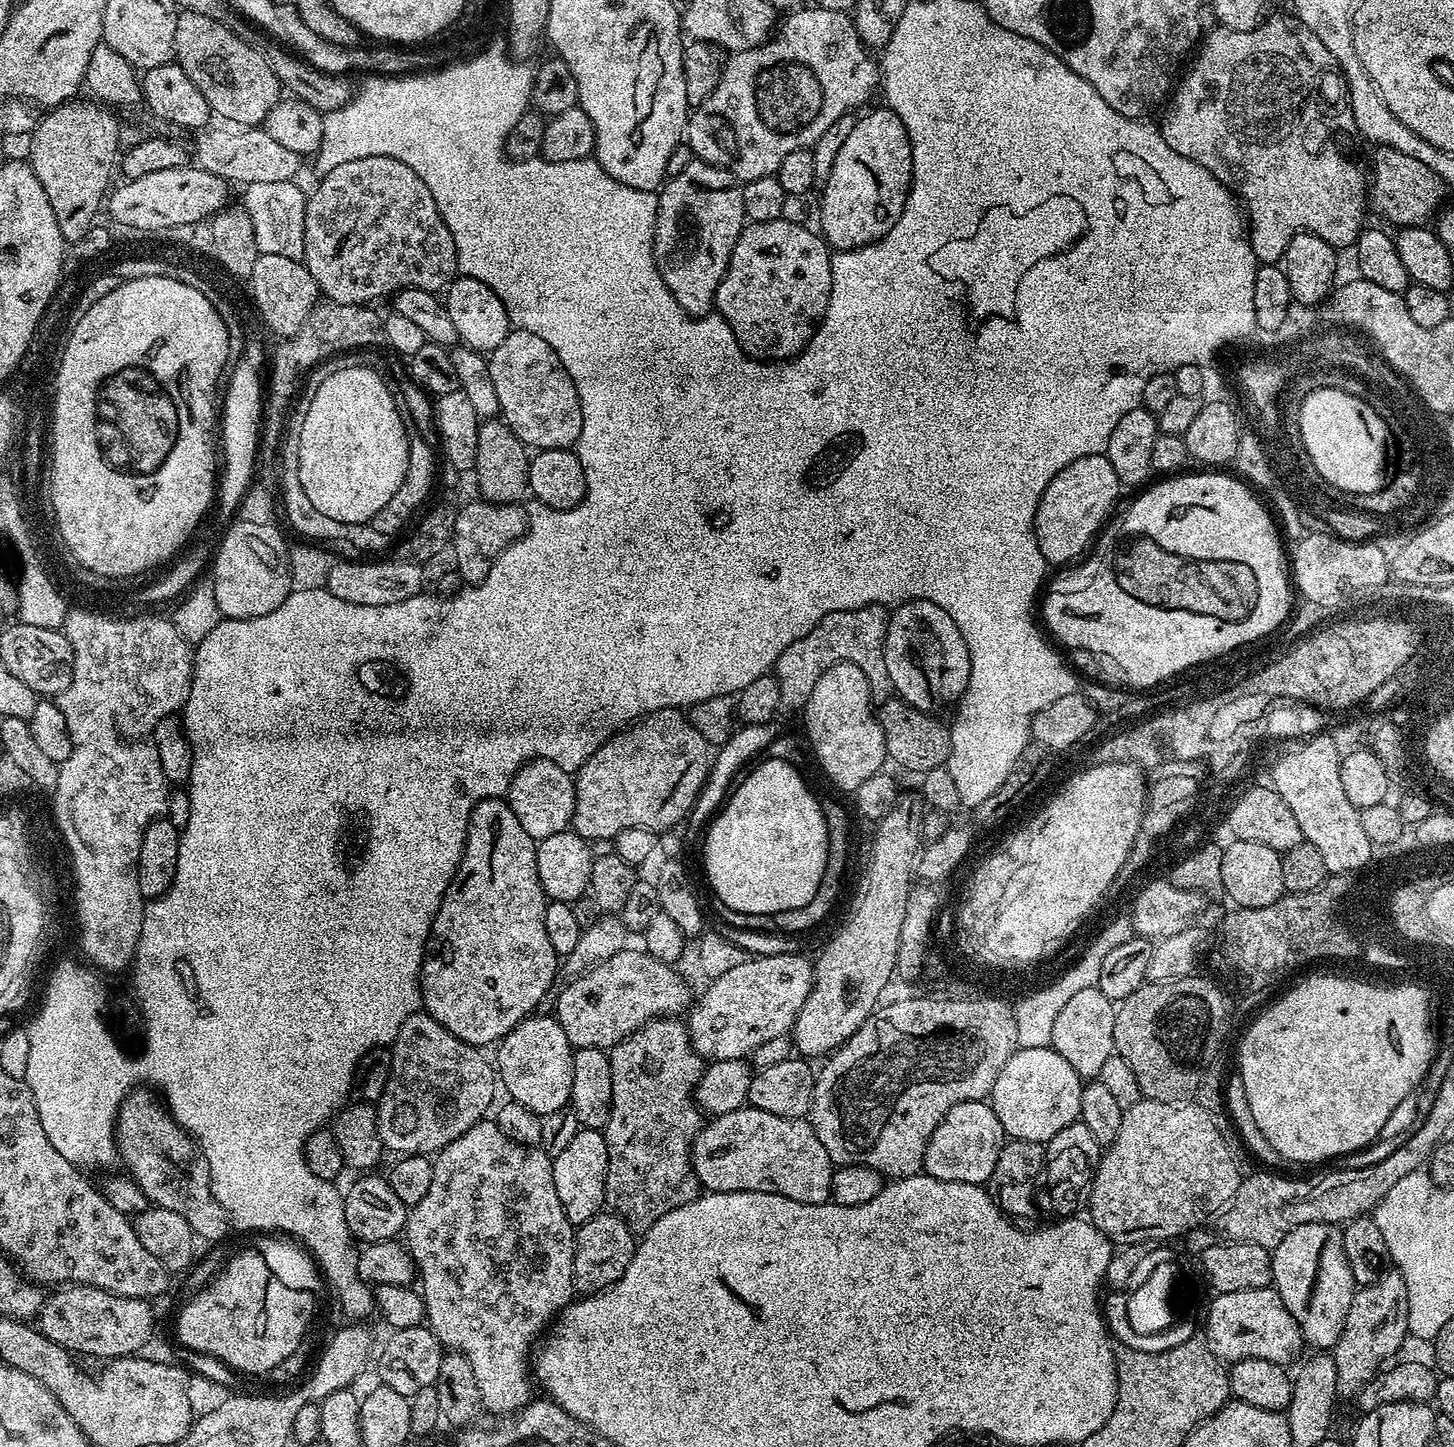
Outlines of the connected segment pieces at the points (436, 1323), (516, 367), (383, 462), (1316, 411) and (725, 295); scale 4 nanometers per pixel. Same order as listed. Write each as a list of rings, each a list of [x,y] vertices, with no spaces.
[[[485,1118],[474,1126],[470,1126],[470,1130],[466,1130],[466,1134],[454,1138],[454,1142],[447,1144],[441,1152],[435,1153],[432,1168],[433,1177],[430,1190],[423,1195],[420,1202],[410,1208],[408,1220],[404,1224],[402,1233],[406,1247],[412,1253],[412,1260],[416,1263],[419,1283],[424,1283],[422,1295],[427,1327],[432,1329],[433,1334],[445,1349],[464,1355],[466,1361],[470,1362],[470,1367],[474,1370],[475,1381],[478,1382],[481,1402],[489,1413],[501,1416],[507,1412],[517,1412],[519,1408],[526,1406],[534,1396],[534,1392],[532,1392],[534,1376],[530,1371],[530,1357],[533,1355],[534,1345],[537,1343],[536,1335],[540,1331],[543,1333],[553,1323],[554,1318],[559,1317],[560,1313],[574,1299],[572,1263],[576,1249],[576,1228],[566,1218],[566,1210],[562,1210],[562,1201],[558,1198],[558,1190],[554,1190],[552,1157],[546,1155],[539,1146],[519,1144],[506,1138],[506,1134],[502,1134],[502,1130],[498,1130],[495,1122]]]
[[[509,331],[508,336],[488,356],[490,378],[498,393],[500,416],[514,435],[529,449],[571,449],[582,434],[582,406],[568,371],[558,362],[558,354],[550,350],[550,342],[542,342],[538,334]]]
[[[342,366],[337,373],[318,386],[318,392],[314,394],[314,398],[309,404],[306,420],[302,425],[301,442],[298,446],[298,474],[304,480],[306,496],[310,498],[314,510],[322,511],[326,514],[326,518],[334,518],[334,522],[339,524],[367,525],[374,518],[374,514],[378,514],[378,510],[382,510],[382,506],[386,506],[386,502],[390,502],[390,497],[396,493],[398,486],[402,486],[402,478],[406,474],[408,460],[408,440],[409,434],[395,408],[394,398],[390,396],[390,390],[387,389],[387,382],[383,375],[379,371],[376,373],[372,368]]]
[[[1340,386],[1319,388],[1309,393],[1301,402],[1299,421],[1305,450],[1309,452],[1318,474],[1326,482],[1358,496],[1369,495],[1385,486],[1384,459],[1388,456],[1389,427],[1384,423],[1384,419],[1371,408],[1363,395],[1355,396],[1352,392],[1343,392]]]
[[[771,220],[770,222],[758,222],[757,224],[748,222],[740,231],[738,242],[734,246],[734,250],[730,254],[730,262],[726,270],[722,282],[716,291],[715,311],[730,326],[730,330],[734,334],[737,344],[746,355],[757,360],[765,362],[779,362],[797,356],[803,352],[804,347],[810,342],[810,338],[816,332],[816,327],[820,325],[820,319],[824,316],[826,306],[830,302],[830,290],[832,289],[832,257],[823,235],[811,232],[811,227],[803,224],[795,224],[794,222],[786,222],[785,220]]]

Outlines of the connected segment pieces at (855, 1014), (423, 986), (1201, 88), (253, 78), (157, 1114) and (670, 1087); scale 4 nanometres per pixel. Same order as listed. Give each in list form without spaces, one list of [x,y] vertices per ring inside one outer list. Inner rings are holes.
[[[901,795],[895,801],[897,804],[881,815],[875,825],[876,837],[872,840],[860,901],[848,921],[821,950],[820,957],[815,957],[812,989],[806,1002],[802,1002],[802,1010],[790,1033],[795,1051],[801,1057],[824,1058],[845,1044],[876,1011],[884,987],[894,977],[902,918],[906,918],[906,902],[914,887],[917,857],[922,851],[922,804],[913,796]]]
[[[507,799],[479,800],[472,808],[472,815],[468,818],[468,837],[464,839],[464,853],[460,858],[460,865],[456,868],[454,878],[436,911],[436,917],[428,935],[427,955],[425,955],[423,966],[420,967],[420,998],[423,1011],[427,1012],[429,1016],[433,1016],[442,1026],[446,1026],[446,1030],[450,1030],[450,1034],[454,1034],[467,1044],[485,1046],[484,1044],[493,1043],[492,1045],[495,1045],[503,1040],[507,1032],[514,1030],[539,1009],[536,1007],[543,1002],[544,995],[551,990],[552,983],[556,980],[556,972],[558,976],[558,957],[554,946],[550,946],[550,937],[546,934],[546,922],[544,921],[546,897],[544,887],[540,885],[538,878],[536,845],[537,841],[526,834],[522,830],[522,826],[518,824],[518,819],[514,816]]]
[[[1269,15],[1258,27],[1245,32],[1235,32],[1219,26],[1209,31],[1203,37],[1202,43],[1195,53],[1195,56],[1197,55],[1196,61],[1193,62],[1188,77],[1184,81],[1181,79],[1171,93],[1170,103],[1167,105],[1167,108],[1169,107],[1168,116],[1164,116],[1158,121],[1162,138],[1166,138],[1166,146],[1170,146],[1170,150],[1178,150],[1178,154],[1182,154],[1182,158],[1198,161],[1202,166],[1206,166],[1206,170],[1210,170],[1210,174],[1214,174],[1214,178],[1218,178],[1218,182],[1234,189],[1235,195],[1242,201],[1242,208],[1246,213],[1248,241],[1252,243],[1252,249],[1260,264],[1274,264],[1283,261],[1284,251],[1290,238],[1294,238],[1300,232],[1309,232],[1322,238],[1322,242],[1326,242],[1331,248],[1351,249],[1366,224],[1364,221],[1364,204],[1366,208],[1365,169],[1363,172],[1359,162],[1354,157],[1347,156],[1331,140],[1332,132],[1340,132],[1343,128],[1352,130],[1356,127],[1352,117],[1352,105],[1348,103],[1348,82],[1336,64],[1334,54],[1330,54],[1330,50],[1326,50],[1326,46],[1322,46],[1322,38],[1318,38],[1314,34],[1314,30],[1307,28],[1302,21],[1296,19],[1295,15],[1287,15]]]
[[[181,11],[176,18],[176,29],[174,30],[174,60],[175,63],[179,64],[182,70],[186,70],[186,78],[190,78],[190,82],[194,82],[194,86],[198,86],[198,90],[202,90],[202,94],[206,98],[208,105],[212,107],[213,113],[217,117],[221,116],[221,121],[231,122],[236,126],[260,126],[267,121],[268,115],[274,110],[274,106],[279,104],[282,99],[282,89],[280,86],[280,76],[278,72],[268,65],[268,60],[259,52],[256,48],[251,48],[244,40],[239,40],[234,33],[228,29],[229,25],[227,23],[220,23],[214,18],[206,17],[205,14],[200,14],[196,12]]]
[[[133,1090],[122,1102],[120,1112],[116,1115],[116,1150],[119,1163],[128,1167],[127,1175],[155,1207],[174,1210],[182,1214],[193,1226],[212,1224],[216,1215],[221,1215],[220,1204],[212,1195],[212,1179],[203,1152],[187,1130],[177,1120],[173,1120],[171,1112],[151,1091]]]
[[[680,1018],[651,1020],[622,1042],[610,1049],[612,1109],[604,1127],[608,1147],[608,1169],[604,1187],[604,1203],[633,1230],[647,1230],[670,1210],[686,1206],[701,1195],[700,1179],[692,1169],[692,1142],[702,1127],[701,1109],[693,1099],[696,1084],[703,1074],[706,1061],[698,1055],[688,1037],[688,1026]]]

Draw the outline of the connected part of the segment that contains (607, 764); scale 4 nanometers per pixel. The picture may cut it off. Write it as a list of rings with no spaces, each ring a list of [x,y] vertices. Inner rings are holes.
[[[660,708],[613,734],[588,761],[575,773],[576,801],[571,820],[571,831],[587,841],[596,838],[615,840],[622,830],[645,828],[660,834],[677,827],[676,823],[689,815],[694,798],[708,780],[710,769],[710,745],[698,730],[689,725],[689,717],[679,708]],[[688,772],[688,784],[680,788],[681,796],[675,796],[676,787]]]

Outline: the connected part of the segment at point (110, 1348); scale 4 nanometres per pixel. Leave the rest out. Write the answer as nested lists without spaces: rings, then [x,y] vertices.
[[[73,1284],[53,1292],[40,1308],[38,1330],[67,1352],[103,1358],[131,1356],[152,1336],[156,1320],[149,1301],[110,1294],[93,1284]]]

